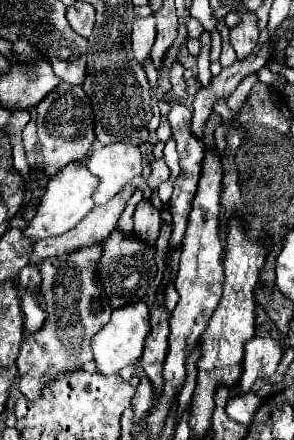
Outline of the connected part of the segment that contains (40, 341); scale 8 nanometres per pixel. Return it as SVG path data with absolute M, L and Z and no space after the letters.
M88 246L74 254L46 260L40 268L42 294L48 306L48 320L34 334L22 340L18 356L20 390L28 400L34 400L42 392L42 378L60 376L66 370L80 370L84 362L92 360L90 340L110 320L110 300L98 288L94 276L94 264L102 254L102 246Z

